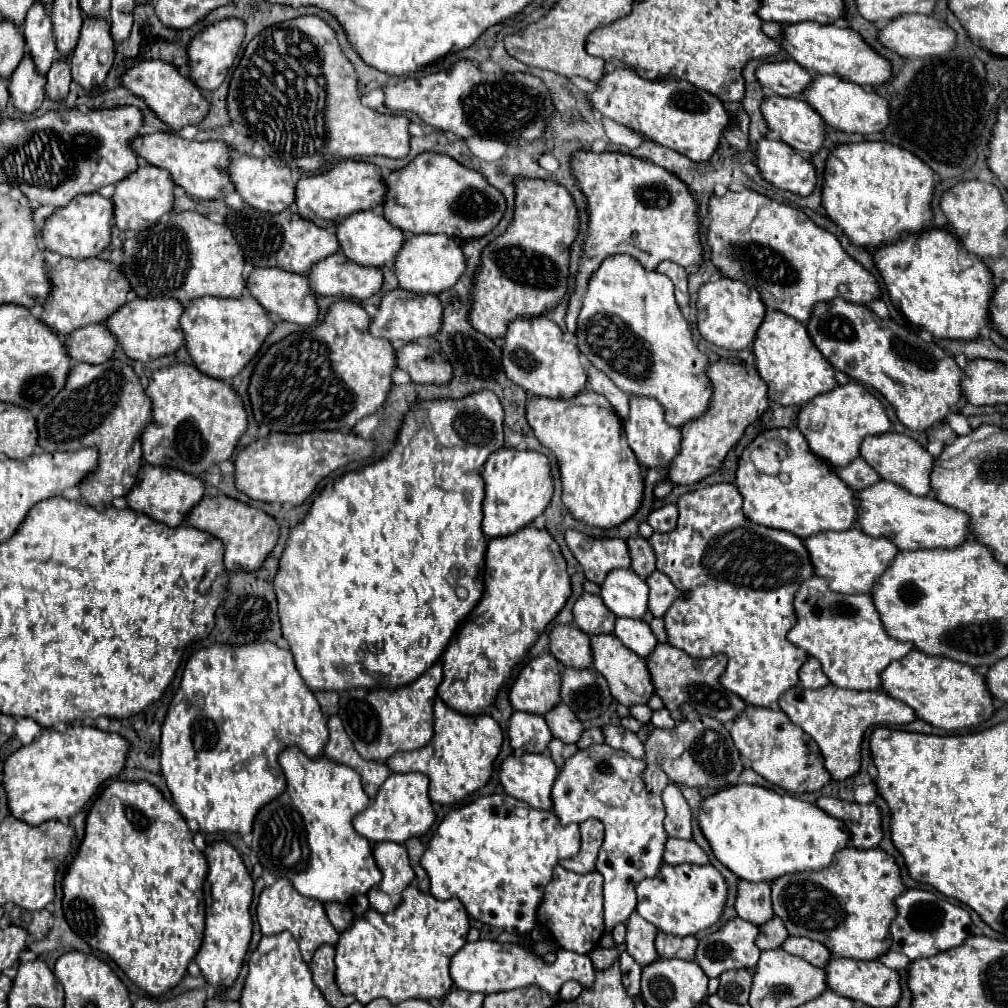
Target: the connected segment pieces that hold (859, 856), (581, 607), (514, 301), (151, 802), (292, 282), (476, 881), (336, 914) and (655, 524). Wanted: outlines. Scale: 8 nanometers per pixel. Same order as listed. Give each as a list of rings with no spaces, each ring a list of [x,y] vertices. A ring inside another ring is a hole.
[[[847,846],[835,854],[831,866],[819,872],[793,872],[787,876],[779,876],[779,880],[771,882],[773,912],[777,918],[783,920],[789,936],[811,938],[827,946],[831,956],[845,956],[853,960],[877,960],[889,950],[889,924],[897,916],[893,900],[901,892],[905,892],[905,886],[901,882],[899,866],[887,852],[879,848],[857,850],[853,846]]]
[[[583,592],[573,604],[573,620],[585,634],[613,634],[615,614],[595,594]]]
[[[523,176],[515,178],[513,220],[501,236],[483,248],[479,270],[473,276],[471,326],[483,328],[487,338],[495,338],[503,336],[507,322],[549,312],[565,296],[569,246],[577,236],[577,224],[575,202],[561,184]]]
[[[115,780],[111,782],[101,794],[99,798],[93,802],[87,820],[85,820],[85,836],[81,840],[79,852],[77,856],[69,862],[65,874],[63,874],[63,912],[65,912],[65,920],[69,922],[71,930],[81,936],[89,946],[93,946],[95,950],[101,950],[105,954],[109,954],[117,966],[129,976],[129,980],[133,984],[137,984],[141,990],[145,990],[151,996],[161,996],[167,990],[171,990],[185,974],[187,974],[187,964],[195,958],[201,942],[203,942],[203,924],[205,924],[205,902],[203,902],[203,882],[207,878],[207,860],[203,856],[203,852],[199,852],[193,844],[193,832],[187,828],[183,816],[163,798],[163,794],[149,784],[147,780],[141,782],[121,782]]]
[[[255,268],[247,276],[249,294],[265,308],[267,314],[277,316],[285,322],[293,322],[299,326],[315,326],[317,324],[317,304],[315,294],[307,284],[307,276],[293,274],[281,268]]]
[[[491,794],[479,796],[473,802],[451,810],[441,820],[427,844],[421,866],[429,876],[431,894],[437,900],[449,900],[455,896],[463,902],[471,918],[507,930],[511,934],[521,934],[531,932],[537,924],[535,910],[543,900],[543,890],[551,880],[553,868],[559,860],[575,856],[579,852],[579,844],[581,836],[577,824],[563,826],[547,810],[529,808],[525,802],[519,802],[507,794]]]
[[[323,904],[323,906],[325,906],[325,914],[329,916],[337,932],[347,930],[347,926],[353,922],[353,912],[349,906],[345,904]]]
[[[665,504],[665,506],[661,506],[661,508],[657,508],[657,510],[653,510],[653,512],[649,514],[647,524],[649,524],[655,532],[669,532],[671,528],[675,528],[677,516],[679,516],[679,512],[677,512],[675,504]]]

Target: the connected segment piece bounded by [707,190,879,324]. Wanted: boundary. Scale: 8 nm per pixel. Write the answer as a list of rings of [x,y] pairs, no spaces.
[[[727,190],[725,196],[711,194],[709,216],[711,222],[707,226],[707,246],[711,262],[725,278],[741,280],[749,288],[755,288],[761,294],[761,300],[767,308],[775,308],[805,324],[817,302],[829,302],[841,296],[847,302],[867,304],[879,298],[879,286],[875,276],[869,274],[859,262],[855,262],[841,248],[839,240],[831,232],[821,230],[797,208],[769,200],[767,196],[761,196],[753,190]]]

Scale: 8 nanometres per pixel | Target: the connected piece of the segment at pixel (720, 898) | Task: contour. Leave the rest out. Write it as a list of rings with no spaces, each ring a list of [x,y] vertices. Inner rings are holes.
[[[663,864],[657,876],[641,880],[637,884],[637,912],[655,924],[659,930],[673,934],[673,936],[691,936],[713,922],[717,922],[723,914],[727,898],[725,878],[711,866],[697,866],[697,864]]]

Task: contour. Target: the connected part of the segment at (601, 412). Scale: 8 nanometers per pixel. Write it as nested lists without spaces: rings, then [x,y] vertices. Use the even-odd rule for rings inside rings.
[[[581,390],[569,400],[529,398],[525,418],[537,440],[555,454],[563,488],[561,500],[577,520],[607,530],[635,514],[643,498],[641,466],[625,442],[621,420],[603,396]]]

